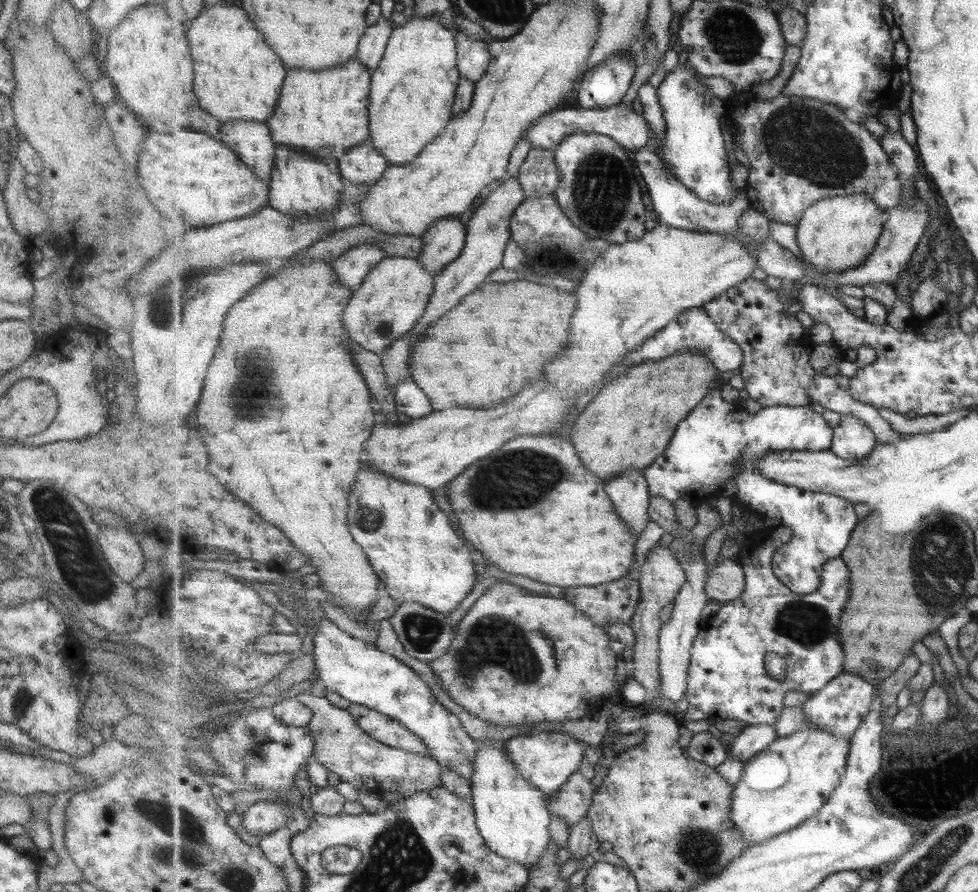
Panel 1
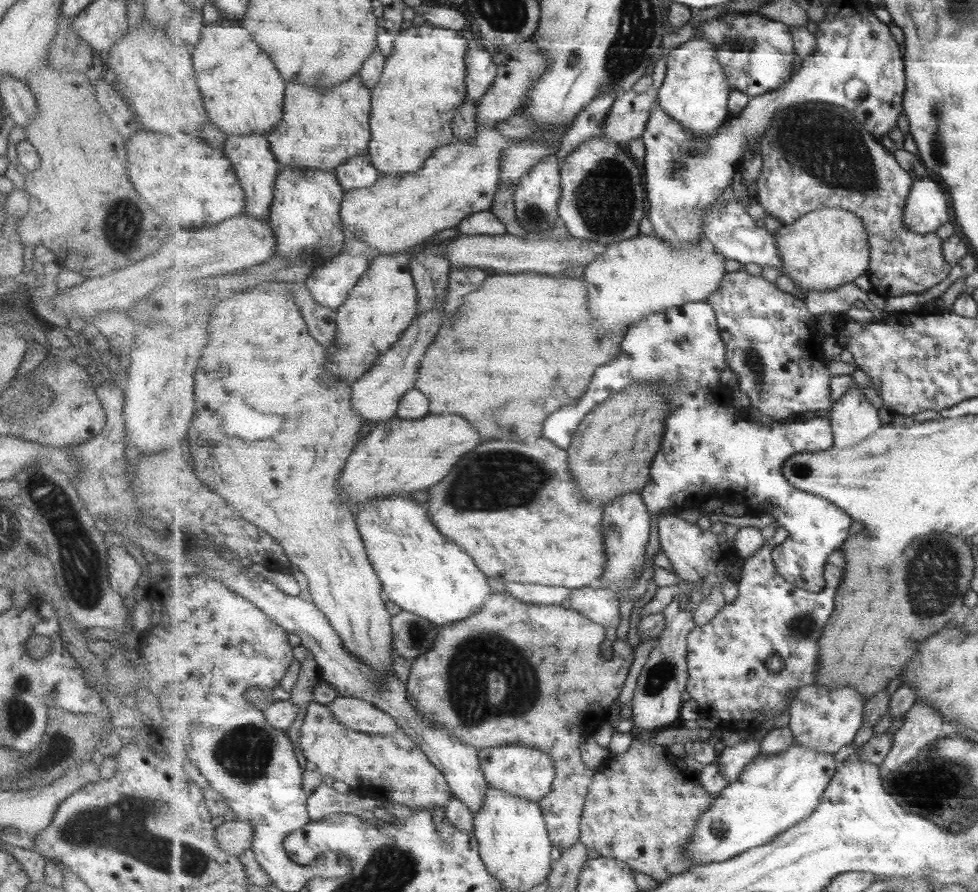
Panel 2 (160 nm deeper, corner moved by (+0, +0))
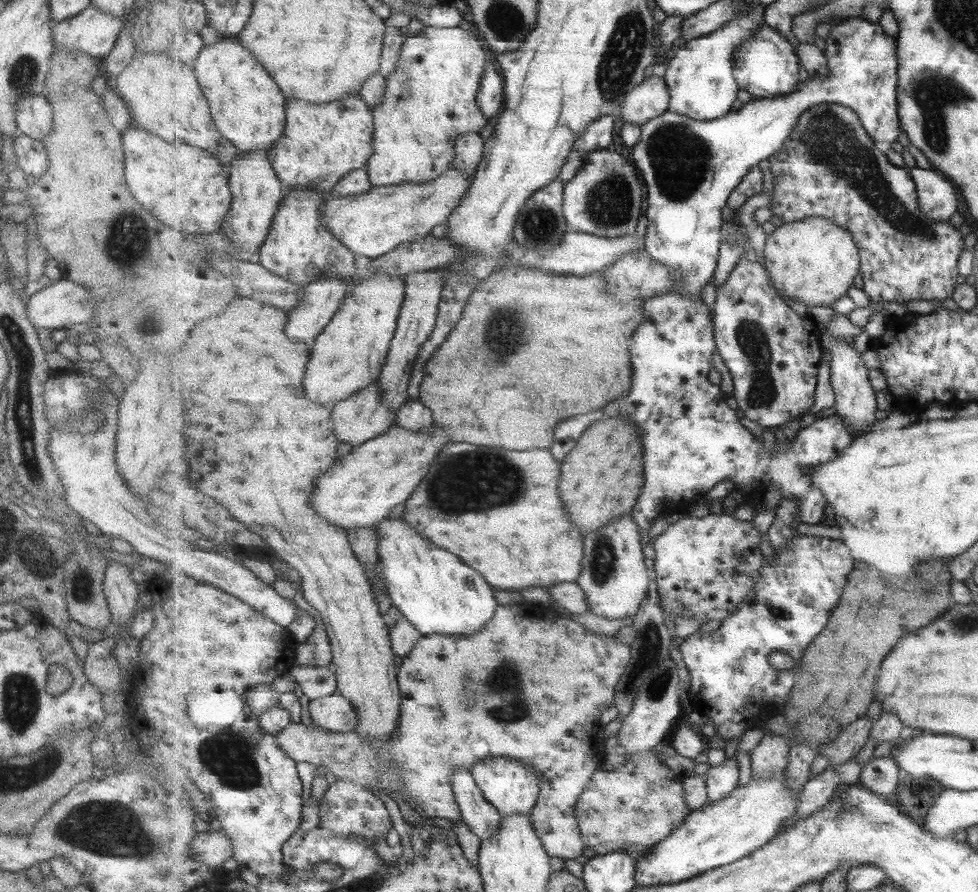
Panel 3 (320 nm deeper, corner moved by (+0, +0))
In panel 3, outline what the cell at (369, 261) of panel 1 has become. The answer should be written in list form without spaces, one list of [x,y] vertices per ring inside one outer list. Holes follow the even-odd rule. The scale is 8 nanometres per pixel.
[[[340,278],[318,280],[305,286],[299,305],[287,314],[289,339],[297,343],[306,343],[309,338],[316,340],[333,320],[350,290],[349,284]]]

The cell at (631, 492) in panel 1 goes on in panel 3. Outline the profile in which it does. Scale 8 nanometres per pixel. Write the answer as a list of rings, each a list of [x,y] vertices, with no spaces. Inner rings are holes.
[[[626,514],[584,538],[583,568],[576,583],[585,591],[591,613],[608,620],[623,620],[639,612],[652,584],[645,557],[639,527],[632,514]]]

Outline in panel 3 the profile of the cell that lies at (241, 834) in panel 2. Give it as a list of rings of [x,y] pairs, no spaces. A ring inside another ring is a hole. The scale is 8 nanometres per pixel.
[[[213,827],[208,831],[199,831],[191,842],[191,857],[209,867],[220,868],[223,862],[235,858],[235,850],[231,838],[217,827]]]

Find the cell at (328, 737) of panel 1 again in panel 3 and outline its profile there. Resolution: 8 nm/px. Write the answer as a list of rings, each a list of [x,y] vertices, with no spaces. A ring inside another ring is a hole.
[[[498,605],[493,621],[490,622],[481,632],[476,632],[471,636],[458,636],[447,634],[425,635],[417,644],[403,657],[403,661],[398,671],[398,681],[402,690],[402,718],[400,718],[400,727],[394,734],[376,740],[376,742],[364,742],[360,734],[353,731],[335,732],[327,728],[316,725],[316,729],[312,721],[293,724],[281,730],[276,736],[280,747],[295,761],[309,762],[318,766],[325,766],[337,780],[354,782],[358,785],[366,786],[371,790],[371,786],[377,786],[387,796],[395,793],[402,800],[407,800],[415,806],[414,810],[420,812],[425,818],[443,818],[449,821],[461,821],[459,803],[455,798],[454,778],[456,770],[460,768],[471,768],[480,760],[486,760],[491,756],[507,756],[522,760],[540,776],[540,795],[535,809],[530,813],[533,819],[533,827],[539,832],[539,839],[543,841],[543,847],[550,857],[559,859],[575,860],[579,856],[586,854],[587,848],[582,838],[582,832],[579,827],[579,820],[575,815],[575,805],[579,800],[579,796],[585,792],[587,785],[590,784],[594,774],[602,766],[601,756],[603,755],[600,744],[598,743],[599,732],[603,725],[601,724],[601,716],[603,712],[607,712],[615,700],[615,687],[621,676],[626,673],[627,667],[631,664],[632,644],[619,642],[613,635],[595,635],[593,632],[585,629],[581,624],[573,622],[570,618],[566,618],[564,613],[560,616],[557,614],[541,614],[541,612],[531,612],[531,609],[523,608],[523,606]],[[383,765],[399,765],[402,768],[402,786],[398,792],[390,792],[386,788],[382,788],[380,781],[380,768]]]

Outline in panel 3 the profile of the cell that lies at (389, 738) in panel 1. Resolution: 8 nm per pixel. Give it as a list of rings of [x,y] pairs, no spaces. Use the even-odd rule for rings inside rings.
[[[341,693],[310,699],[303,702],[303,716],[312,724],[333,730],[347,732],[356,729],[358,714],[353,703]]]

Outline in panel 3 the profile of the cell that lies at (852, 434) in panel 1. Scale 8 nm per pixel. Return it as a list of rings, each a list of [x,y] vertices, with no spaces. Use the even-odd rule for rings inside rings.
[[[822,334],[822,345],[833,353],[833,364],[831,364],[831,381],[836,394],[836,414],[839,415],[845,426],[853,426],[851,434],[854,438],[869,432],[869,428],[876,422],[877,396],[874,384],[870,380],[870,370],[863,362],[861,352],[855,350],[852,342],[846,338],[837,338],[833,334]]]

